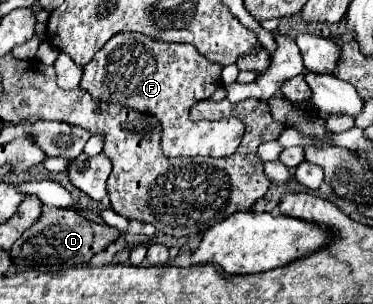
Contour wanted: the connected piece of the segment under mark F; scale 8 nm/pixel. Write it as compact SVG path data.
M123 32L115 34L95 56L93 60L83 68L83 78L81 78L81 88L93 96L93 100L113 100L121 106L129 106L147 114L157 116L161 122L161 148L165 156L177 158L177 156L231 156L237 146L241 144L245 126L237 117L228 117L217 121L189 120L189 106L197 100L211 98L211 94L221 86L221 66L209 62L203 58L195 46L191 44L169 44L169 42L159 42L151 40L149 36L137 34L137 32Z

